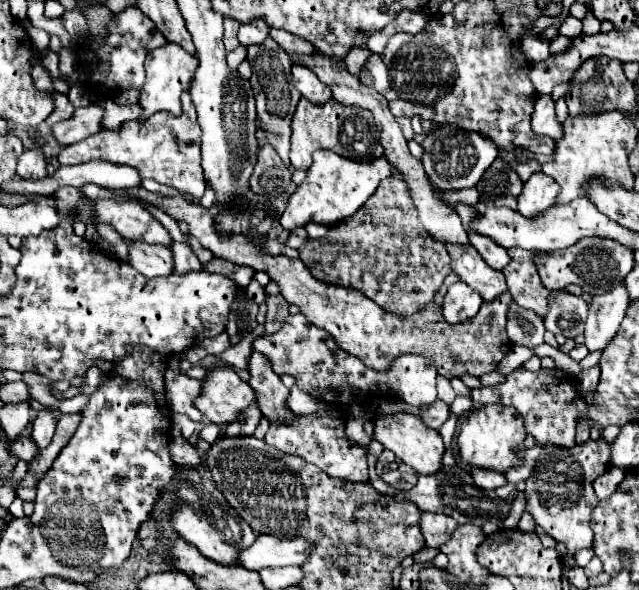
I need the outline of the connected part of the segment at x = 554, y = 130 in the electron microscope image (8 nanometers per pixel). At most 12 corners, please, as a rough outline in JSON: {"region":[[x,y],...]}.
{"region":[[538,96],[532,114],[536,134],[562,136],[552,96]]}

